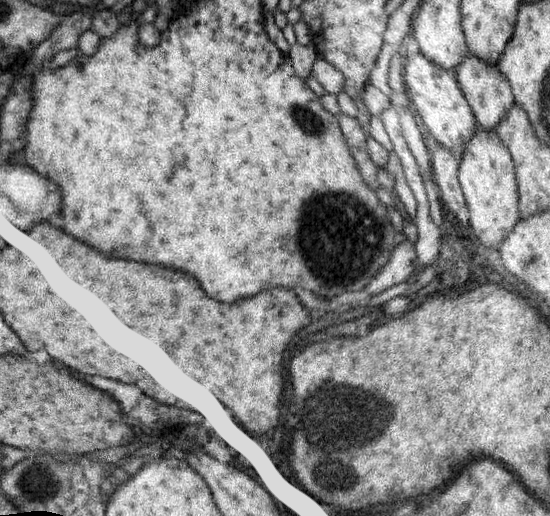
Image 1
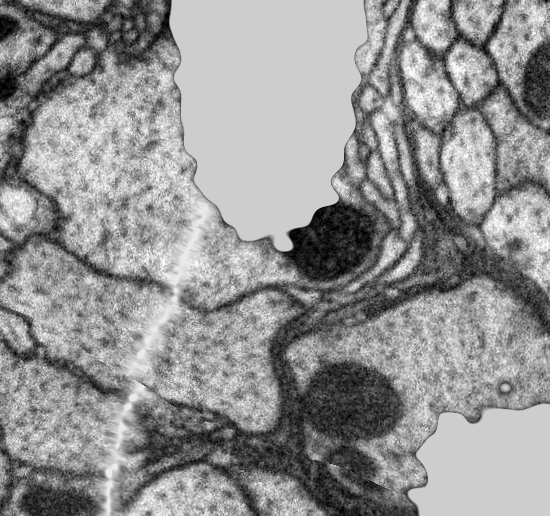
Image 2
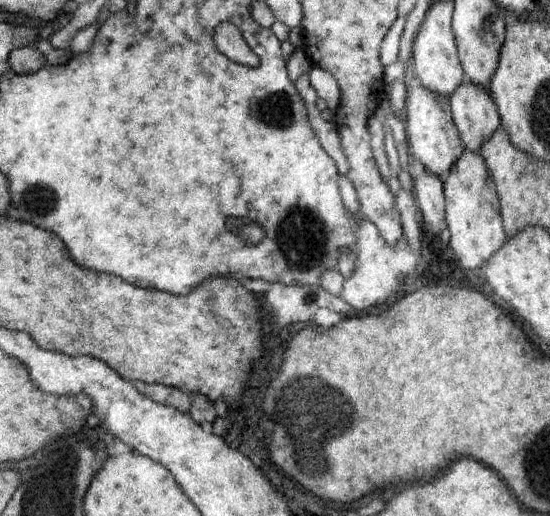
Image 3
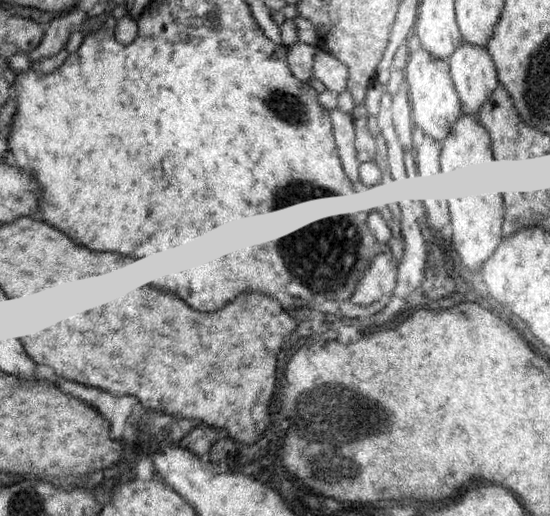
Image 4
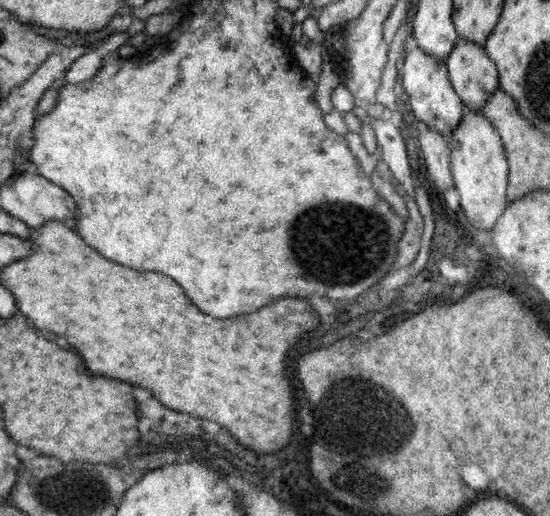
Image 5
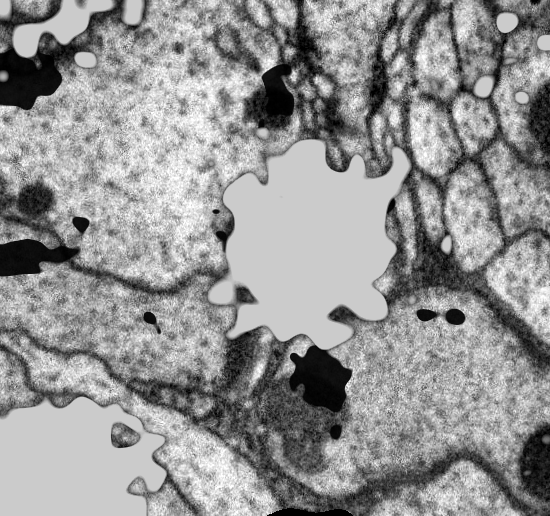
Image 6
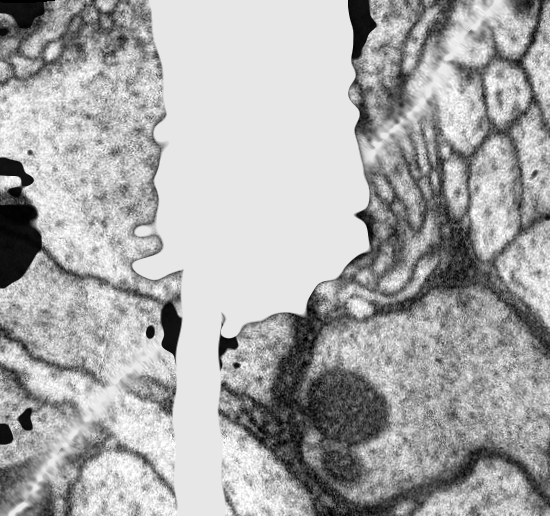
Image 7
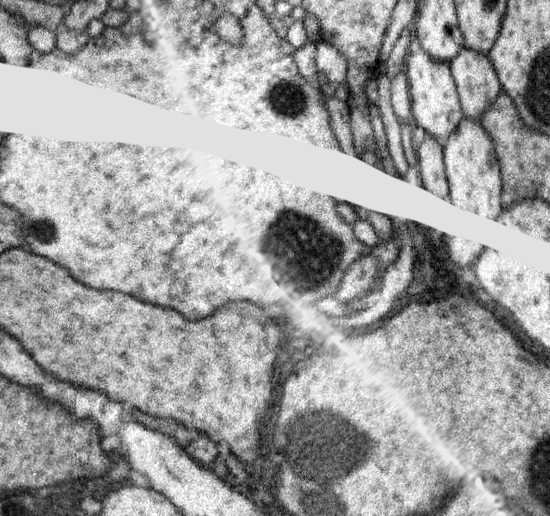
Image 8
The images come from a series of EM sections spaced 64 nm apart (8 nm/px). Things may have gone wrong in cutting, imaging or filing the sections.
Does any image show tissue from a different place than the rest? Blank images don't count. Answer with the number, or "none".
none

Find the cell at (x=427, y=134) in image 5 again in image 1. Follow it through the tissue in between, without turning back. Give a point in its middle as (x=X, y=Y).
(x=445, y=165)

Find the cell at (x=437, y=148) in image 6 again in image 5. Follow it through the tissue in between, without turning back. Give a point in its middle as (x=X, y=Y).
(x=426, y=81)

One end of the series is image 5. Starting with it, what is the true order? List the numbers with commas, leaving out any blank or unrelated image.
5, 2, 1, 4, 8, 7, 3, 6

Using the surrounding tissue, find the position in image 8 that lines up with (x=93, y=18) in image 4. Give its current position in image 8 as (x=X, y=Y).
(x=116, y=13)

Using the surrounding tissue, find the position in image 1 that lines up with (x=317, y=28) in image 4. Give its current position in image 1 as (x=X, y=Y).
(x=310, y=33)

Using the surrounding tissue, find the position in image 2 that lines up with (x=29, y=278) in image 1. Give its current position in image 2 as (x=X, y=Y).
(x=32, y=277)

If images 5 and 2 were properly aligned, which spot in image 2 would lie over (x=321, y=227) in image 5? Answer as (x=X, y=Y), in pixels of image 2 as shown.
(x=317, y=224)

